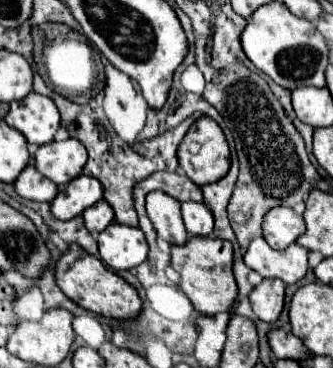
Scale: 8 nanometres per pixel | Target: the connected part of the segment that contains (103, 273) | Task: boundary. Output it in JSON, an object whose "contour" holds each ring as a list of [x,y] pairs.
{"contour":[[[70,245],[66,249],[66,253],[58,259],[56,283],[64,291],[64,295],[68,295],[74,303],[78,303],[80,307],[84,307],[92,313],[98,313],[98,315],[104,315],[110,319],[130,319],[130,317],[138,317],[138,313],[142,313],[142,299],[140,299],[138,291],[128,281],[124,281],[120,275],[116,275],[114,271],[104,267],[104,263],[100,259],[88,255],[78,245]]]}

